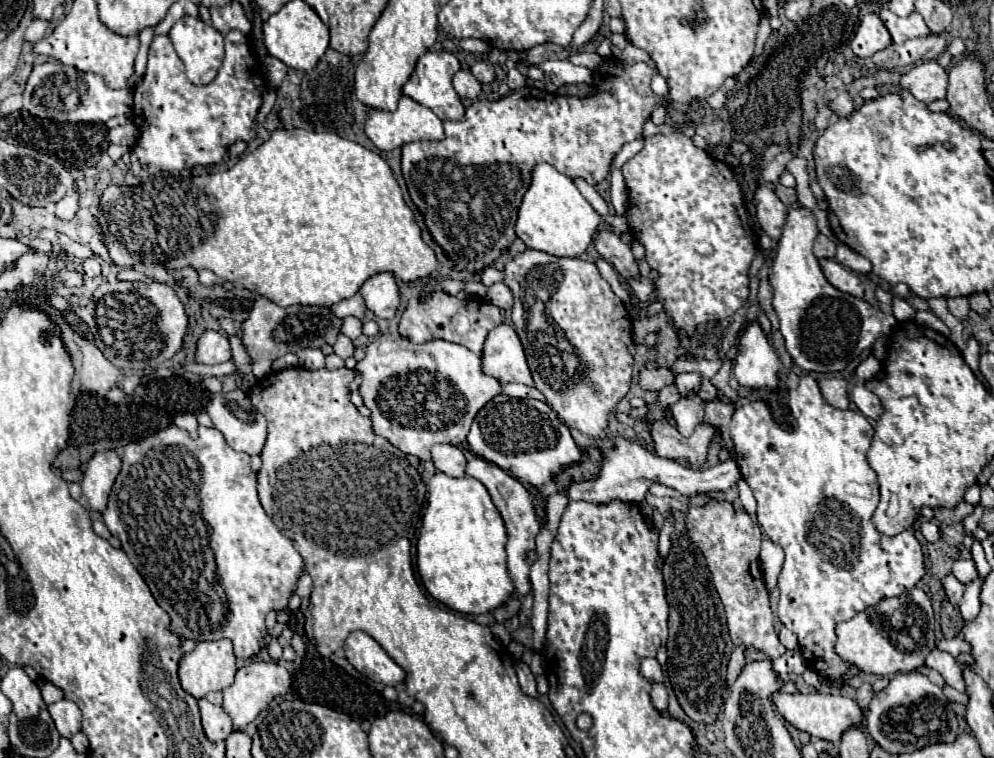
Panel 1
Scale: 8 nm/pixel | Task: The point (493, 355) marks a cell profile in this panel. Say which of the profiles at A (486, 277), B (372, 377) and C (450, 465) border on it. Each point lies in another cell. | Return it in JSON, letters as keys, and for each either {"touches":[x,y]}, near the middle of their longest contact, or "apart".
{"A":"apart","B":{"touches":[487,374]},"C":"apart"}

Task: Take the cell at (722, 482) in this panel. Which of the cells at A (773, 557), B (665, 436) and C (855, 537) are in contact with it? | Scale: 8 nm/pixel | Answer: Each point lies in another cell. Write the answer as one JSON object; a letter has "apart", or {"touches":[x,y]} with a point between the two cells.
{"A":"apart","B":{"touches":[665,458]},"C":{"touches":[738,466]}}

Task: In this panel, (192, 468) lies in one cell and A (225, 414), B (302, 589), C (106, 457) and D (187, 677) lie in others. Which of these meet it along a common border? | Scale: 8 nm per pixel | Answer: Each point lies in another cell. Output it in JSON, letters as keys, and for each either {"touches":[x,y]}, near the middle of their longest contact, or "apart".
{"A":{"touches":[227,442]},"B":{"touches":[297,580]},"C":{"touches":[114,481]},"D":{"touches":[219,639]}}

